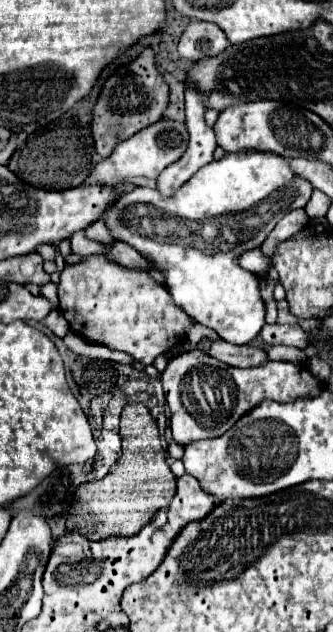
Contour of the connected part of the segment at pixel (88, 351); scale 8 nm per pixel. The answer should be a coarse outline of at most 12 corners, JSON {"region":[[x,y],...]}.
{"region":[[68,332],[63,341],[69,350],[91,360],[132,364],[127,353],[89,343]]}

